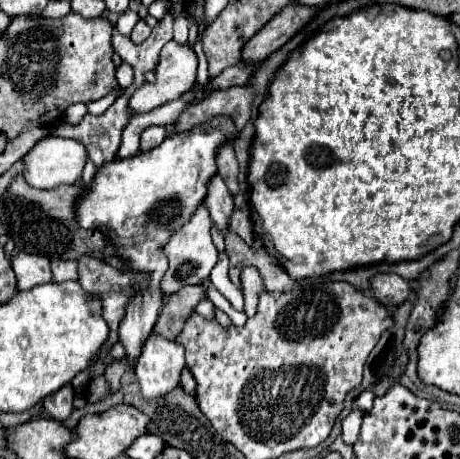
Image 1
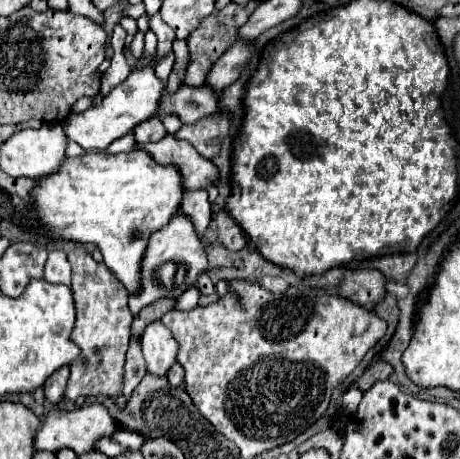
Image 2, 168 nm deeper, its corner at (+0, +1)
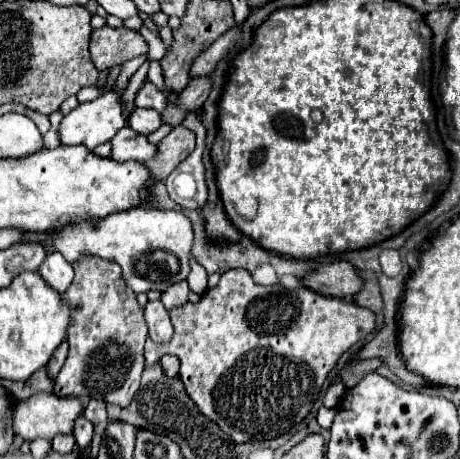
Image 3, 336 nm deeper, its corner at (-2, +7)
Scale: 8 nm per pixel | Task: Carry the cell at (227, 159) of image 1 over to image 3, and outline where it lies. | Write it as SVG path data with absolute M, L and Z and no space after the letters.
M184 126L172 128L172 132L158 144L158 156L154 160L144 162L154 182L166 180L168 174L194 150L194 132Z

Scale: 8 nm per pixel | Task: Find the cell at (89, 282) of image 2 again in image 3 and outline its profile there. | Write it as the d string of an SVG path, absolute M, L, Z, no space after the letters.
M86 256L74 264L74 280L62 294L70 306L68 358L54 380L54 394L60 398L96 398L108 404L128 406L140 386L144 370L144 342L148 328L136 294L128 292L120 276L120 266L110 260Z

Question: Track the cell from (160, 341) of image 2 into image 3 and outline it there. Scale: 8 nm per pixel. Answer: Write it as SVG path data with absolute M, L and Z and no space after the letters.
M160 300L148 302L144 308L144 316L146 316L146 324L150 330L150 338L156 342L168 342L174 334L172 330L172 322L170 322L170 314L164 308L164 304Z

